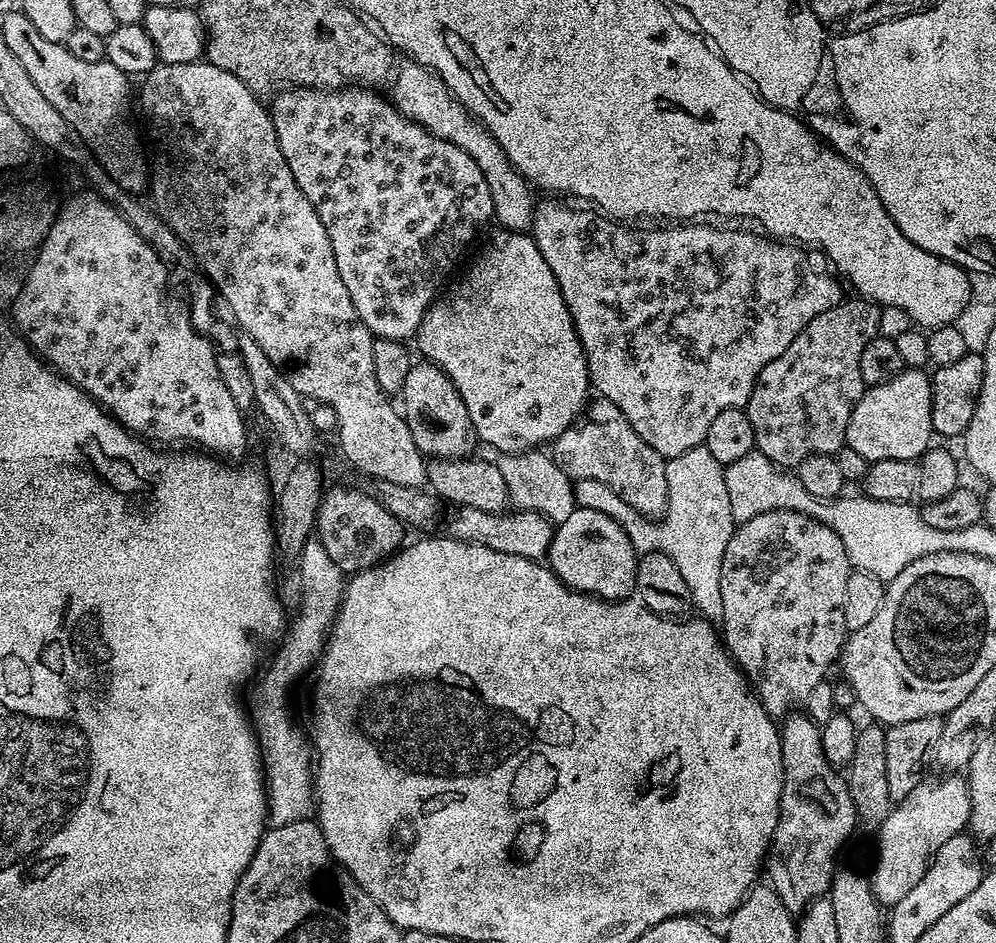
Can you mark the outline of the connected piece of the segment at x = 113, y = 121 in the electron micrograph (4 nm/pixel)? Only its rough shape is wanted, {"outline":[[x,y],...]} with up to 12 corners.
{"outline":[[6,13],[6,46],[92,149],[140,194],[150,164],[128,117],[128,73],[81,60]]}

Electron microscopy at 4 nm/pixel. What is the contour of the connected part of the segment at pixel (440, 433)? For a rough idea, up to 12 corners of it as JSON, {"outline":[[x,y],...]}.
{"outline":[[413,363],[398,396],[423,455],[459,459],[466,402],[437,364]]}

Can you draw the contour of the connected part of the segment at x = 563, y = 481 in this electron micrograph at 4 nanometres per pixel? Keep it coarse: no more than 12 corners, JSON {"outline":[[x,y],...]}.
{"outline":[[542,450],[496,463],[515,509],[553,525],[576,507],[573,481]]}

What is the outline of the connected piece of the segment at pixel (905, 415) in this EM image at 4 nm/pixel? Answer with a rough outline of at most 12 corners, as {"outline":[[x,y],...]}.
{"outline":[[929,373],[871,385],[846,426],[869,462],[919,461],[933,440]]}

